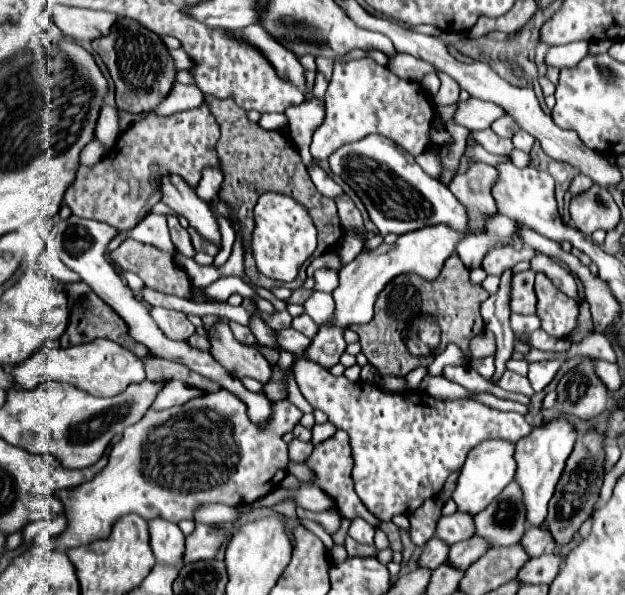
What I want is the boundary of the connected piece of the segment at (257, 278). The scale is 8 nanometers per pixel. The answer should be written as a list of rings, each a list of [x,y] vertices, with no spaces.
[[[204,96],[204,102],[208,104],[212,116],[218,120],[218,126],[222,132],[222,138],[218,140],[218,146],[216,146],[218,156],[220,156],[220,164],[222,164],[222,172],[224,172],[224,182],[220,186],[220,198],[224,198],[232,206],[232,210],[238,214],[238,220],[242,226],[244,266],[246,266],[246,274],[250,276],[250,280],[262,288],[264,288],[264,284],[272,284],[270,278],[262,276],[258,272],[251,250],[252,232],[255,228],[252,210],[254,210],[258,196],[264,192],[288,194],[310,210],[310,216],[318,228],[318,248],[314,252],[314,258],[336,248],[340,238],[344,236],[344,230],[342,230],[342,224],[338,220],[334,200],[322,196],[314,188],[314,184],[306,172],[306,166],[298,154],[298,148],[290,140],[290,136],[286,136],[278,130],[264,130],[262,126],[250,122],[246,116],[246,110],[238,108],[232,100]]]

